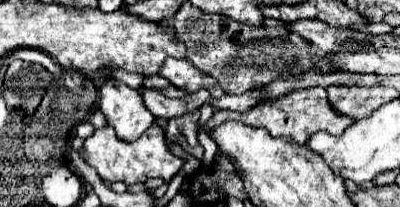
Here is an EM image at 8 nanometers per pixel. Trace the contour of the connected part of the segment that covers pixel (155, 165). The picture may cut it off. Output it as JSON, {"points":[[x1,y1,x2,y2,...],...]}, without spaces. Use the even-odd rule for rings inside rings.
{"points":[[104,125,100,129,96,129,90,137,84,139,84,145,80,149,80,155,82,159,94,167,98,171,98,175,104,179,104,181,124,181,126,185,132,185,132,183,146,183,148,179,164,179,164,181,170,181,178,171,180,167,184,165,184,159,180,157,174,157,168,149,168,143,166,143,166,135,162,131,160,125,152,125,148,127,138,141,134,143,126,143,126,141,120,141,114,133,114,129,110,129,110,125]]}

